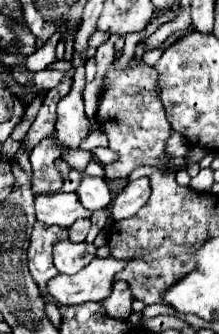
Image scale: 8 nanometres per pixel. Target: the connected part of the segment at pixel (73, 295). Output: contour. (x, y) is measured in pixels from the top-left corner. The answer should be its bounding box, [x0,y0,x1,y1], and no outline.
[48,257,124,305]

